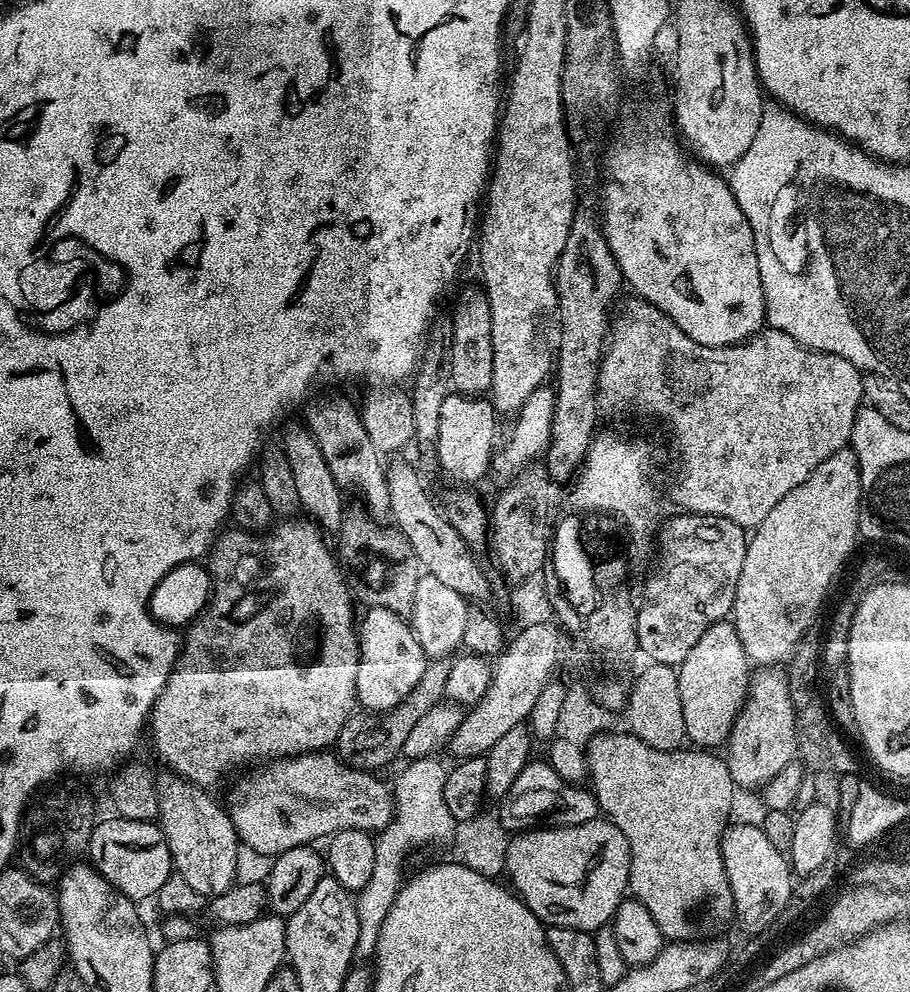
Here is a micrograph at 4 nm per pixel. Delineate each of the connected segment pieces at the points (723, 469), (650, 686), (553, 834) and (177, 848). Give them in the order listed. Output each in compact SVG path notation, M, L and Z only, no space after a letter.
M647 302L637 303L636 313L633 316L615 317L610 328L610 339L606 345L604 359L600 361L600 373L596 379L596 390L601 405L609 404L616 412L624 412L633 408L636 412L649 412L660 420L665 420L672 427L672 440L676 443L676 452L680 455L680 465L676 468L676 481L672 484L672 496L681 504L683 511L697 516L721 516L730 518L730 522L738 522L746 530L755 529L756 525L794 490L794 486L802 486L826 458L830 458L838 450L849 447L852 439L854 418L862 406L864 391L862 382L864 376L860 369L854 367L846 358L838 358L834 354L814 352L811 348L802 346L790 338L790 334L782 334L776 328L765 327L756 333L751 340L743 344L731 344L715 348L702 346L702 342L694 342L690 334L686 334L669 316L659 312Z
M649 663L648 668L640 672L640 677L630 684L628 693L628 703L626 713L628 712L628 724L633 736L637 736L646 746L654 746L654 750L670 750L675 752L683 749L686 744L686 722L682 718L682 694L678 694L677 669L670 664Z
M607 818L561 828L537 826L517 832L509 839L504 872L507 878L512 879L511 887L541 924L570 926L574 930L595 933L616 915L616 907L628 888L630 842L626 842L626 834L622 834L622 830L618 830L618 826Z
M167 770L161 771L155 777L158 796L158 823L160 829L164 831L166 846L170 846L173 869L190 882L198 894L205 898L213 898L222 895L229 887L236 883L236 859L241 843L234 830L234 822L228 817L227 807L222 806L212 797L211 791L199 788L197 784L192 784L189 780L183 780L175 772Z

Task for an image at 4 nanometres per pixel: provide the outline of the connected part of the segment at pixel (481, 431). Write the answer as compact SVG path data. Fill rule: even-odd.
M449 394L442 402L438 419L438 444L437 458L439 469L445 472L452 480L457 480L460 486L476 486L484 475L489 475L492 457L498 447L498 436L496 440L496 419L498 413L492 405L491 399L480 396L466 396L463 394Z

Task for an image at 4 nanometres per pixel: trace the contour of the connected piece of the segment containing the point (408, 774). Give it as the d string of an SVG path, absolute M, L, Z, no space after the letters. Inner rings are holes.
M435 757L411 760L392 784L394 797L394 817L375 837L374 869L369 882L357 893L356 913L358 914L358 944L353 959L364 962L375 953L378 934L382 922L400 892L404 881L404 862L410 852L420 846L434 842L451 841L457 820L447 809L445 800L445 778L447 767L436 761Z

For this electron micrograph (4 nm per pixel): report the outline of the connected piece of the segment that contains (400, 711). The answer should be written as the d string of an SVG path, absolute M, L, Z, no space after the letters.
M433 659L426 666L422 679L418 686L398 702L398 706L391 708L389 712L381 712L375 717L376 720L368 728L369 717L364 714L353 714L342 726L334 745L336 756L340 757L352 768L360 768L362 771L375 773L378 768L384 768L397 755L403 753L404 743L410 735L410 730L419 720L426 715L435 704L445 699L446 678L450 674L450 663L447 659Z

